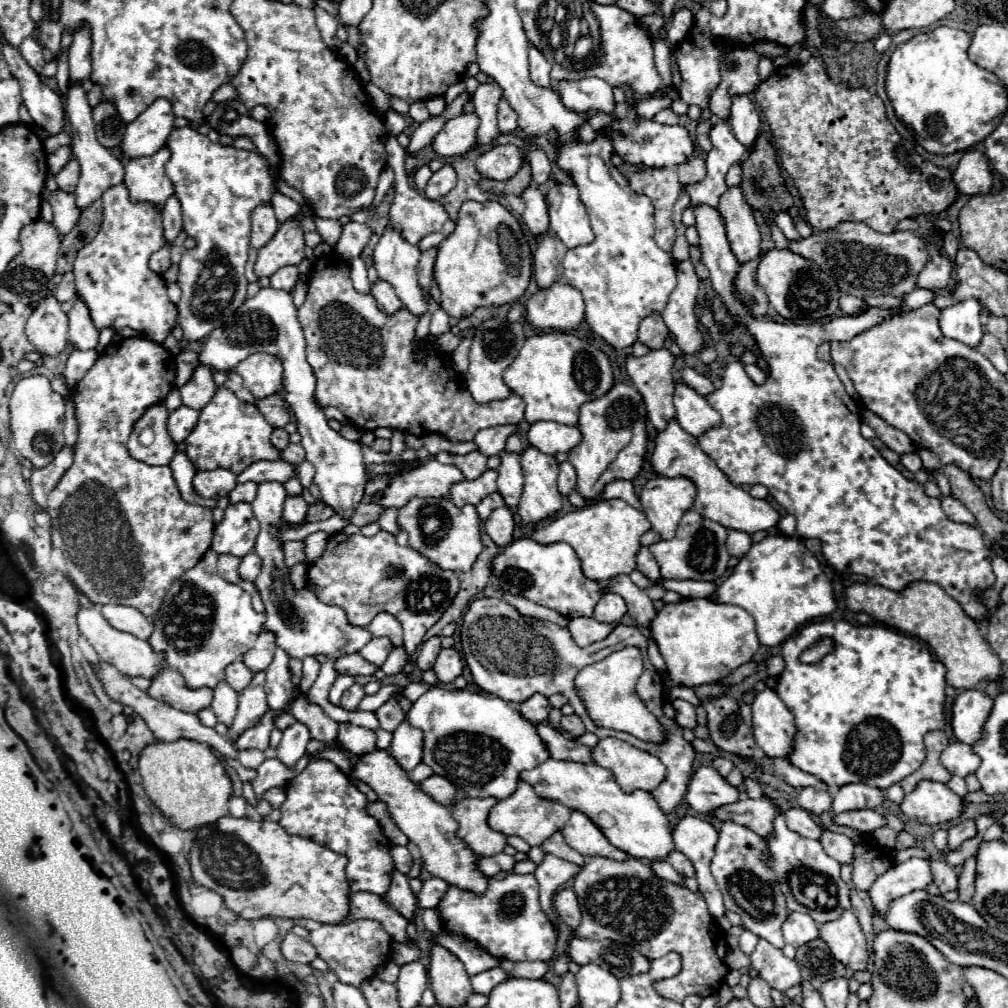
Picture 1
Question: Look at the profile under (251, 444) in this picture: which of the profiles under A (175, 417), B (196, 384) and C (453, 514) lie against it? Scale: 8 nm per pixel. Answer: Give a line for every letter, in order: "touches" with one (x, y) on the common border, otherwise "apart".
A: touches (193, 427)
B: touches (210, 399)
C: apart

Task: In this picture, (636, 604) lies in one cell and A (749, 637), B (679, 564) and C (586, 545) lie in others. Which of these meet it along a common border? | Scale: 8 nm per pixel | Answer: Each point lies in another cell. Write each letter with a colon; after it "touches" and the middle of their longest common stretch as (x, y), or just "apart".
A: touches (651, 620)
B: apart
C: touches (614, 577)

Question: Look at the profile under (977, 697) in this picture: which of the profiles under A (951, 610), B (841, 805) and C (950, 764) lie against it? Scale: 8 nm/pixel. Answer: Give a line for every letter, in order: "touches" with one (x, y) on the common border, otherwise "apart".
A: touches (969, 688)
B: apart
C: touches (962, 742)

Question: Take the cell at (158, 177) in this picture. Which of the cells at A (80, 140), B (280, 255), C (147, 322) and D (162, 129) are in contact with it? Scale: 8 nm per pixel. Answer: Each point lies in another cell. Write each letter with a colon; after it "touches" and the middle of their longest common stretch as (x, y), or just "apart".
A: touches (123, 171)
B: apart
C: touches (140, 201)
D: touches (145, 155)

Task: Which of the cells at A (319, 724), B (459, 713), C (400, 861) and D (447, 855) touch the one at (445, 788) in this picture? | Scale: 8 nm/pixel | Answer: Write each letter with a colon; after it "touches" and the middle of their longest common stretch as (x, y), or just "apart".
A: apart
B: touches (448, 780)
C: apart
D: touches (432, 797)

